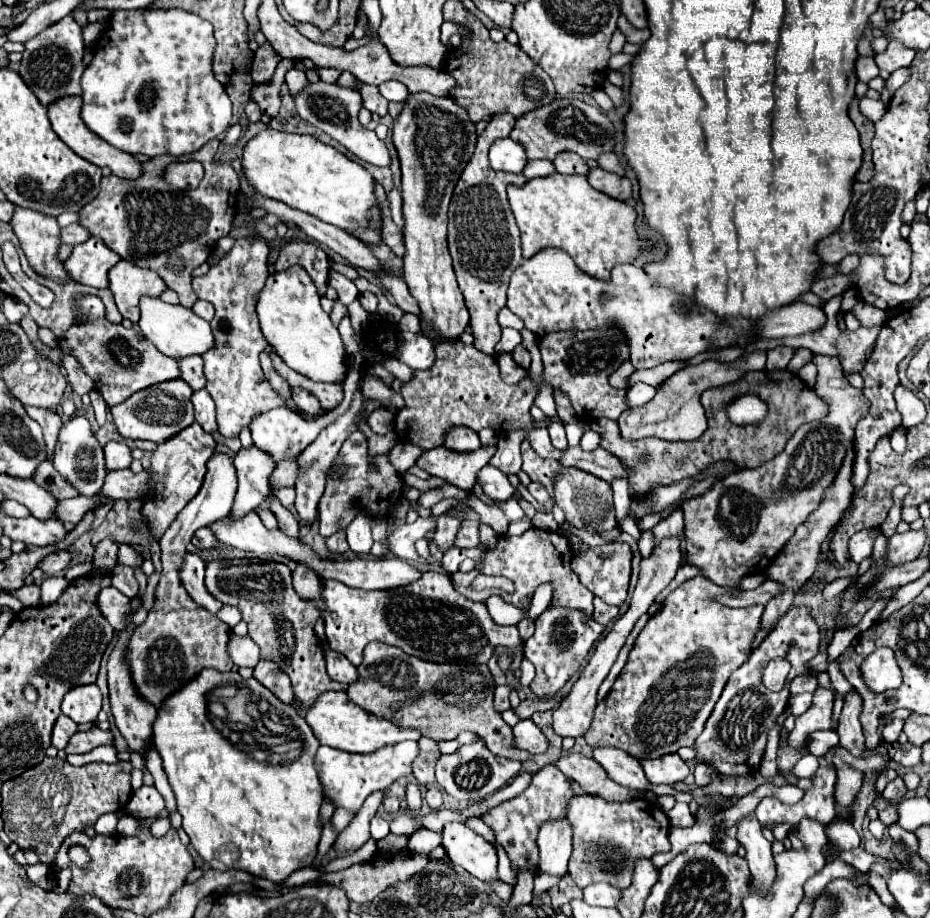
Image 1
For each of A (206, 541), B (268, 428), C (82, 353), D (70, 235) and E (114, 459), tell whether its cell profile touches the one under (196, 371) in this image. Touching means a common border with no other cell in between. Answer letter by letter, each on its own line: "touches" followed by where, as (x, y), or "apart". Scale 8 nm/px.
A: apart
B: apart
C: touches (179, 367)
D: apart
E: apart

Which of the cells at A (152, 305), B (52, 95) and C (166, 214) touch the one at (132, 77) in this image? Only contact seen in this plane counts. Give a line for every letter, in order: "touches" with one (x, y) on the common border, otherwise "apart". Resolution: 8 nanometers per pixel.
A: apart
B: touches (80, 79)
C: touches (202, 146)

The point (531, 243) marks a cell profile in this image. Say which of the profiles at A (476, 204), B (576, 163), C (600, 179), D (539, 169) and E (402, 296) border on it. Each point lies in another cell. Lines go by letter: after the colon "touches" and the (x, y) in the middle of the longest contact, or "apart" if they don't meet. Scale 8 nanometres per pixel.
A: touches (514, 215)
B: touches (570, 174)
C: touches (603, 192)
D: touches (542, 176)
E: apart

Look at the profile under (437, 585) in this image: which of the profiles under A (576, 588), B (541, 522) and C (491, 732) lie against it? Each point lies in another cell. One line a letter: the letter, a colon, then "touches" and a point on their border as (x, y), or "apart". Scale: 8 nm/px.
A: touches (466, 595)
B: apart
C: touches (414, 655)

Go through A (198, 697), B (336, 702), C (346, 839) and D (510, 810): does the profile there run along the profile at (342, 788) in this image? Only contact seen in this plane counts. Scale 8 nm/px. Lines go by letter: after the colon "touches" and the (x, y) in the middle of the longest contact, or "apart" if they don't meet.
A: touches (317, 772)
B: touches (367, 753)
C: touches (368, 795)
D: apart

